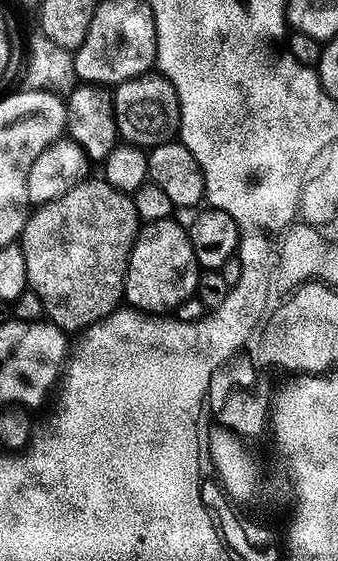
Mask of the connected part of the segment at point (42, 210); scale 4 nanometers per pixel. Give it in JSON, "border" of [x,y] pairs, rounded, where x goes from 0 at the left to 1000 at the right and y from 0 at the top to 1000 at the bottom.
{"border":[[[257,317],[213,332],[213,339],[178,346],[178,353],[109,365],[80,383],[59,433],[71,446],[71,469],[83,474],[83,513],[118,524],[118,538],[130,538],[136,554],[133,569],[145,576],[198,595],[219,595],[349,554],[373,519],[367,480],[385,465],[385,447],[408,422],[411,405],[393,348],[334,335],[305,317]]]}

